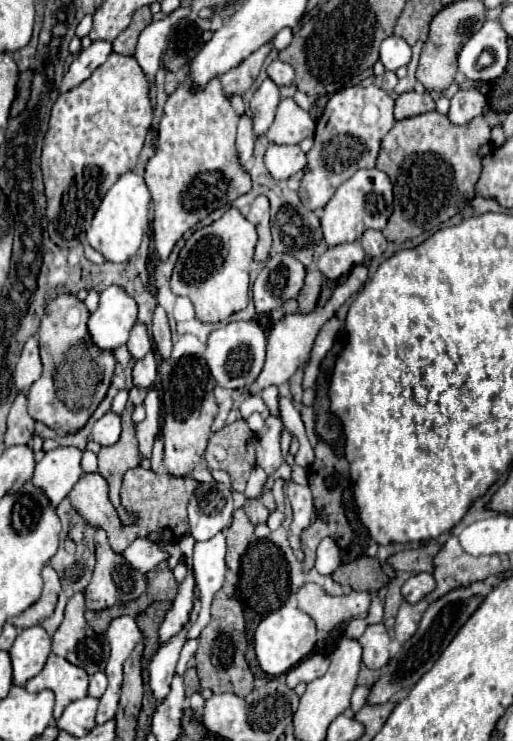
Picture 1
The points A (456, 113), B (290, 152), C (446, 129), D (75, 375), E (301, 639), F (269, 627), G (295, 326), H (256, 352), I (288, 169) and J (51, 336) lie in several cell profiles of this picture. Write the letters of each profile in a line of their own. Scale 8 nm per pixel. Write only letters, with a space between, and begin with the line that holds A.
A
B I
C
D J
E F
G
H

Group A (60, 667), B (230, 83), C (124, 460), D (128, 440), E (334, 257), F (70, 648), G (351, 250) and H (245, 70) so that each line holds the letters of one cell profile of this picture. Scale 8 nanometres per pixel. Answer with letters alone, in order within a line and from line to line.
A
B H
C D
E G
F

